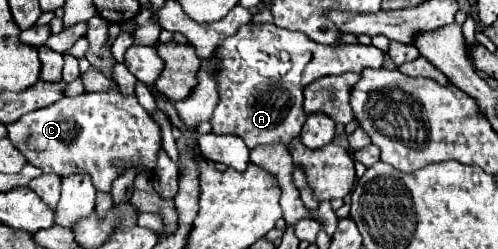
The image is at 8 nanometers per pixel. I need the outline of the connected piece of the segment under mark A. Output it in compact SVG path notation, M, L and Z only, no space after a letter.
M250 22L216 48L216 60L216 88L220 100L210 118L212 132L236 134L252 150L260 144L276 142L288 146L294 136L300 136L306 122L302 90L308 84L330 74L382 68L384 52L364 44L324 46L306 38L302 32Z

